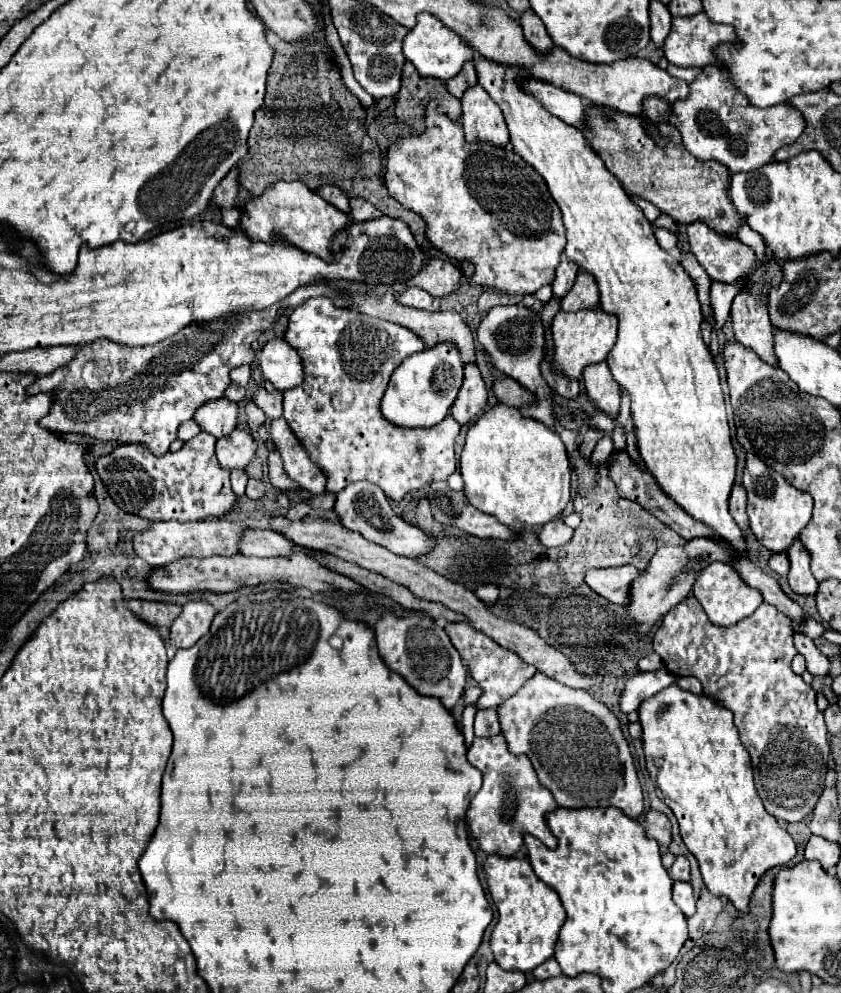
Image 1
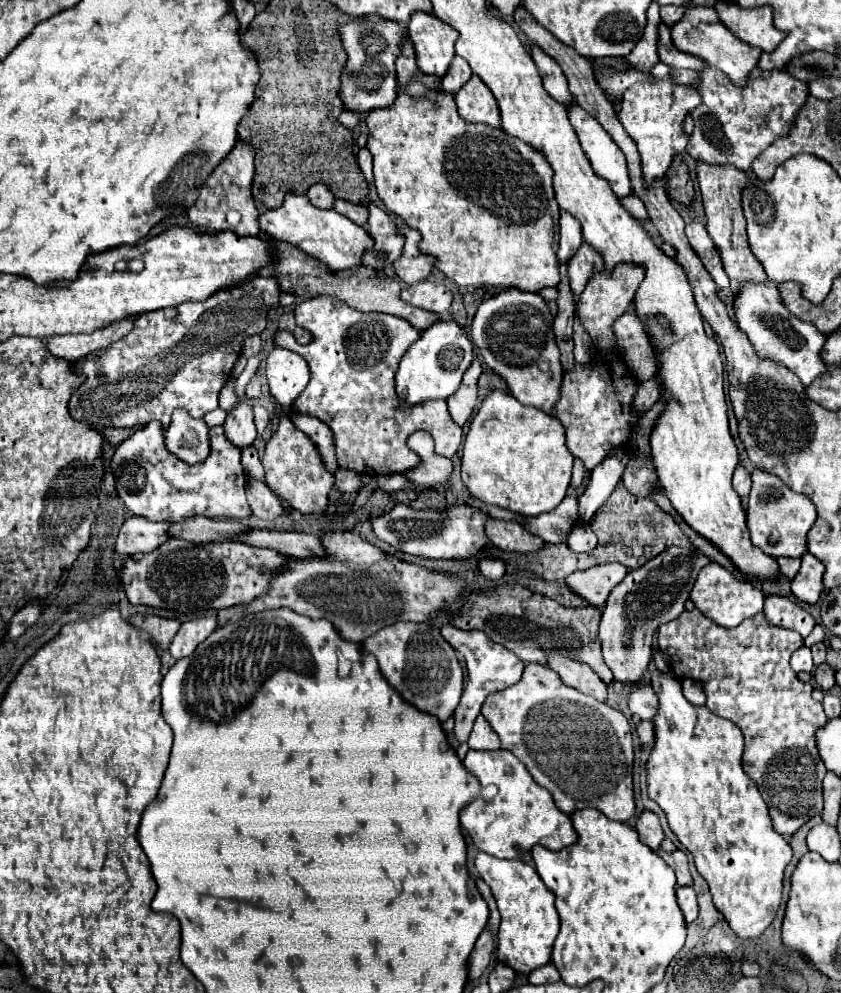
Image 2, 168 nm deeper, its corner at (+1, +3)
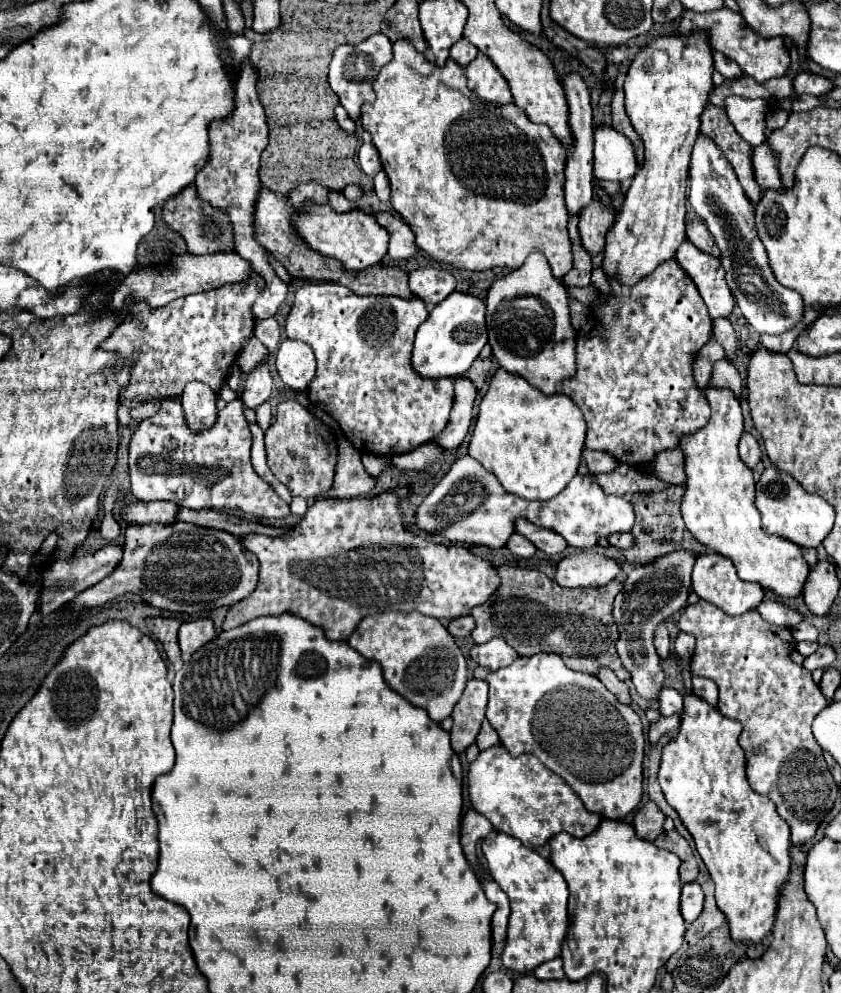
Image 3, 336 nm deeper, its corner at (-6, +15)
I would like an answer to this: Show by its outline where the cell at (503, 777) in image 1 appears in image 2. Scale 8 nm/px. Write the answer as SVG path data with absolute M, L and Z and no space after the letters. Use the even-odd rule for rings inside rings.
M468 751L464 767L478 779L482 787L496 785L498 793L492 799L478 797L460 811L460 823L470 833L474 845L494 857L516 859L530 851L534 845L544 845L550 851L560 851L578 841L578 833L572 827L570 817L564 817L556 809L552 795L536 785L528 769L512 753L498 751Z

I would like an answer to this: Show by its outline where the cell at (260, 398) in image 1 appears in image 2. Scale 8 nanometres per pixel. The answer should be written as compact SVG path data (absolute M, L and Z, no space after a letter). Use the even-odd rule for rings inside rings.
M258 369L258 371L252 375L250 383L246 385L246 397L248 397L248 399L258 399L260 393L262 393L262 369Z

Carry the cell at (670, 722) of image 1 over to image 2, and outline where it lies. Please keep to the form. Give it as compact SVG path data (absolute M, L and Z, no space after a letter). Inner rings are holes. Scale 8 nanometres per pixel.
M654 669L652 689L660 699L660 707L654 719L656 743L646 763L648 795L666 813L668 825L680 843L694 855L696 869L706 879L712 901L728 921L730 929L740 939L760 937L780 907L784 869L792 859L792 849L788 841L772 829L766 803L760 797L754 781L742 769L744 737L740 729L732 725L732 721L724 721L722 717L708 713L706 707L694 707L688 703L676 675L664 675L662 671Z

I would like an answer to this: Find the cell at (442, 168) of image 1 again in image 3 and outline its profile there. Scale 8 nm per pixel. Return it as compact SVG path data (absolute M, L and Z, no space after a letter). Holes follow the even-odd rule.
M407 41L395 43L393 55L395 55L393 61L387 63L379 71L379 75L373 83L377 99L373 103L363 105L361 123L363 123L363 129L371 133L373 145L377 147L383 169L389 177L389 183L391 183L391 199L389 201L391 201L393 209L401 215L401 219L413 229L417 247L441 263L449 263L457 269L469 269L469 271L485 271L485 269L493 269L493 267L519 269L525 263L525 259L537 251L537 253L543 253L547 257L551 271L557 279L561 279L565 273L569 273L569 269L573 267L573 257L571 257L571 241L567 235L569 215L567 215L567 207L565 207L565 199L563 199L563 183L565 183L563 169L565 169L565 161L567 161L567 151L559 143L559 139L551 133L551 129L547 125L537 125L537 123L527 121L527 117L523 117L525 113L519 107L515 107L513 103L491 105L487 101L477 99L467 89L463 69L459 69L459 65L451 59L443 67L437 67L427 57L417 53Z

